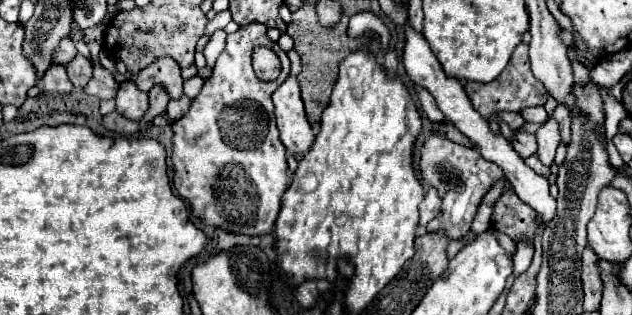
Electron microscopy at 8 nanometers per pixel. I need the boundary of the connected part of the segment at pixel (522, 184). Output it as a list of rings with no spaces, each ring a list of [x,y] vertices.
[[[406,27],[406,47],[404,47],[404,55],[402,55],[402,57],[404,57],[404,67],[406,67],[408,77],[410,77],[416,85],[420,85],[422,89],[426,89],[426,91],[436,99],[438,109],[446,115],[446,121],[452,123],[464,137],[468,137],[468,139],[476,145],[478,153],[480,153],[486,161],[496,163],[496,165],[504,171],[504,175],[506,175],[506,179],[510,181],[514,193],[542,217],[542,223],[550,223],[550,221],[556,217],[556,199],[554,199],[554,197],[550,195],[550,191],[548,191],[548,187],[550,187],[550,185],[548,185],[548,179],[542,177],[542,175],[536,175],[536,173],[524,163],[524,159],[522,159],[516,151],[512,151],[510,143],[508,143],[500,133],[490,131],[488,121],[486,121],[482,115],[478,115],[478,111],[474,111],[474,107],[472,107],[472,103],[470,103],[470,99],[468,99],[464,87],[460,85],[460,81],[454,79],[454,77],[444,75],[442,65],[438,63],[436,55],[430,51],[426,39],[424,39],[420,33],[412,31],[410,27]]]

